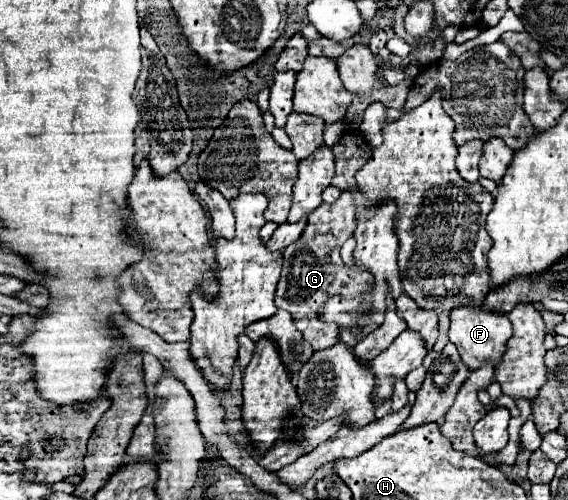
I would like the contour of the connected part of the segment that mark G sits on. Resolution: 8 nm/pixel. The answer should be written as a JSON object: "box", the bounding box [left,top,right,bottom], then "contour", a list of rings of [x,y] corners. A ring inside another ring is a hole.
{"box":[276,191,374,351],"contour":[[[344,191],[336,203],[322,203],[316,211],[308,215],[308,225],[302,237],[286,249],[282,279],[276,289],[276,307],[292,315],[296,327],[304,333],[304,339],[314,351],[328,349],[338,343],[338,327],[334,323],[322,323],[318,319],[318,307],[330,297],[342,295],[346,299],[366,299],[374,289],[374,277],[358,267],[346,267],[340,259],[340,247],[352,237],[356,227],[356,205],[350,191]],[[330,257],[330,261],[326,261]]]}

